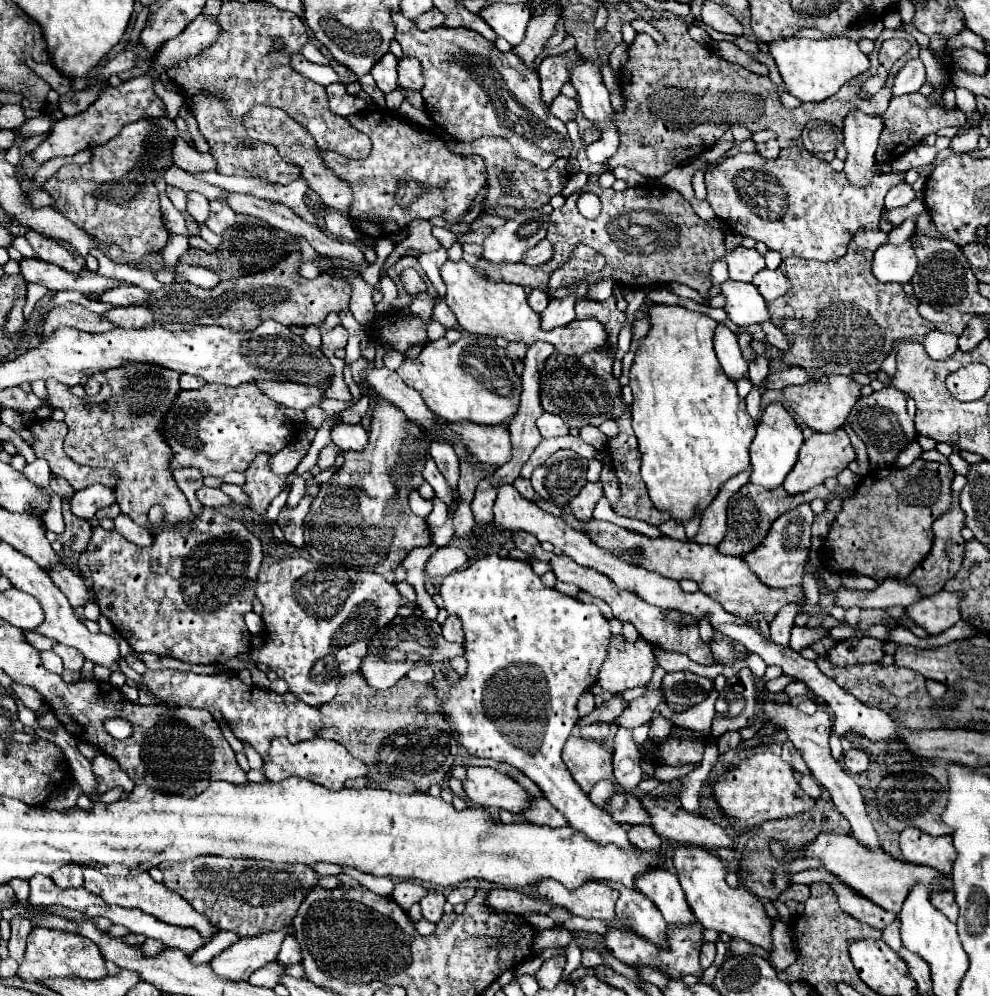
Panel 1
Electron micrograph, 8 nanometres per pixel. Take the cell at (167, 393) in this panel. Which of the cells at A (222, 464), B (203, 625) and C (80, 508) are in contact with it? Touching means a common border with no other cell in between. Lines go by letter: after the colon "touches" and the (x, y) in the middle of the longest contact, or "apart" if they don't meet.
A: touches (164, 432)
B: touches (164, 517)
C: touches (115, 495)

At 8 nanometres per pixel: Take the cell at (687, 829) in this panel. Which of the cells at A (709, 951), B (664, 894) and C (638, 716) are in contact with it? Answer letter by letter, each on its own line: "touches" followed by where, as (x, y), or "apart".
A: apart
B: apart
C: apart

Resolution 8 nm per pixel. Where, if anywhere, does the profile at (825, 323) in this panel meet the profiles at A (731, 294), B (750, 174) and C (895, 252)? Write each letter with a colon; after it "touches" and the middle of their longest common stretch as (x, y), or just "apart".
A: touches (769, 309)
B: touches (838, 256)
C: touches (874, 274)

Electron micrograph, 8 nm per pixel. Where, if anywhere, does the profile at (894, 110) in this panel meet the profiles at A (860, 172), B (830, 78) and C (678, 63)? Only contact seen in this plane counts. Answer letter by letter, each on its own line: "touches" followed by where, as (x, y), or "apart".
A: touches (878, 140)
B: apart
C: touches (887, 107)

